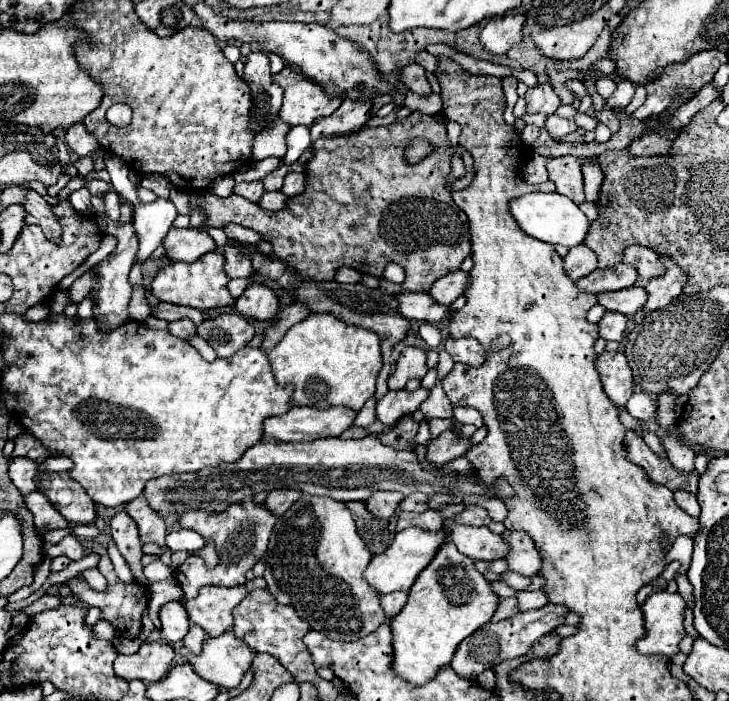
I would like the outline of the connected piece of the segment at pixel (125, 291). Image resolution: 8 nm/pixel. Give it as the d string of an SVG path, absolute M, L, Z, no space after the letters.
M99 214L97 218L99 228L103 230L103 234L113 234L117 236L119 244L113 250L113 254L109 254L95 270L95 280L93 280L93 288L89 292L91 300L93 300L93 318L97 322L97 326L101 328L101 332L109 332L113 328L119 328L121 324L125 324L129 320L127 314L127 304L131 300L131 284L127 280L129 270L133 266L135 260L135 252L137 252L137 236L133 232L131 224L117 224L113 220L109 220L105 214Z

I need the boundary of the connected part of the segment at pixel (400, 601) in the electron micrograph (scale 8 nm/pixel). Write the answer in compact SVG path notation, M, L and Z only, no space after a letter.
M391 592L391 594L385 594L385 596L381 596L381 608L389 616L397 616L403 610L403 606L405 606L407 596L409 596L407 592Z

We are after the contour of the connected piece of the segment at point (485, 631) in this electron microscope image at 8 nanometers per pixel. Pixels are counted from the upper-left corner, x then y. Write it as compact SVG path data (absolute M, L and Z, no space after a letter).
M547 604L547 606L537 608L537 610L519 612L517 616L513 616L513 618L509 618L509 620L503 620L503 622L489 622L489 624L485 624L483 628L479 628L477 632L473 632L473 636L467 636L467 638L459 644L457 652L453 654L451 668L453 668L459 676L469 678L469 680L475 680L483 670L493 668L493 666L497 666L497 664L503 662L503 660L519 658L519 656L527 654L529 648L533 646L533 642L535 642L539 636L549 634L551 630L563 626L567 614L569 614L569 610L567 610L563 604Z

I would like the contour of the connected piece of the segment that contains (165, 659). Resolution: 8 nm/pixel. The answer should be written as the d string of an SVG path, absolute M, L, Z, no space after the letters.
M145 642L139 652L131 656L119 654L115 660L115 672L123 680L145 680L145 682L159 682L167 672L175 652L167 644L151 644Z

